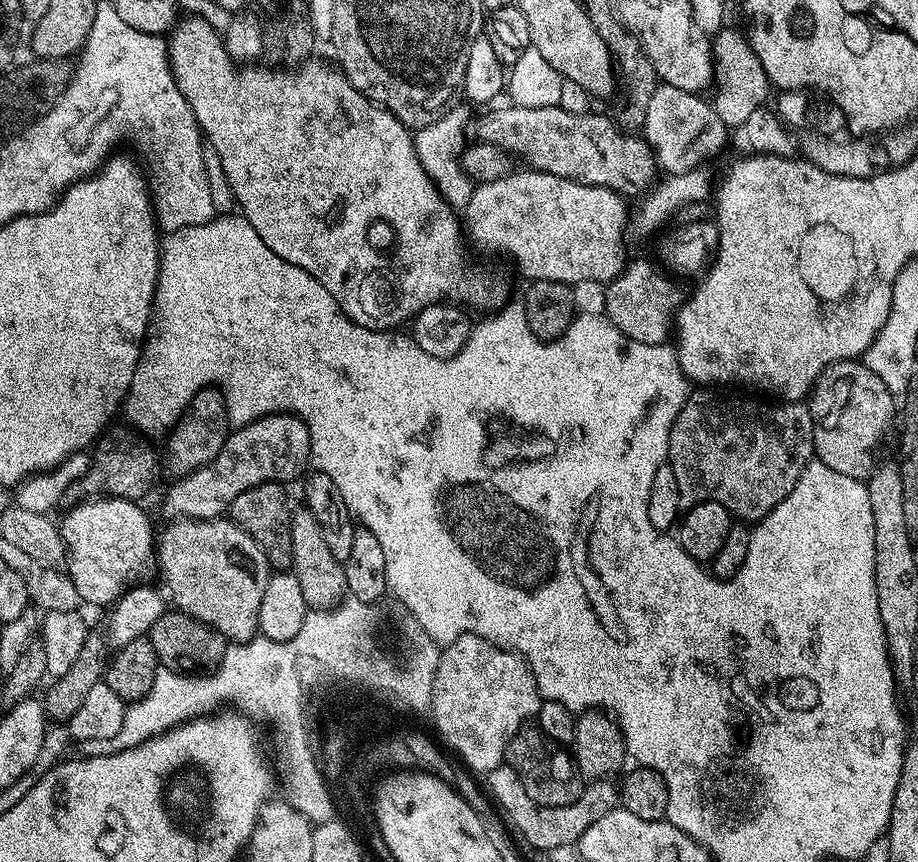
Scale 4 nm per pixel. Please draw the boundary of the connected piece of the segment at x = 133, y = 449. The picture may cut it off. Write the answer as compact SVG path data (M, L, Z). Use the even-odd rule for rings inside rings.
M135 430L127 431L109 431L95 441L96 453L91 453L86 474L78 482L71 484L66 494L62 494L61 509L67 510L75 504L83 504L86 500L110 496L143 501L143 496L151 490L152 483L156 480L156 452L144 441L147 439L141 433Z

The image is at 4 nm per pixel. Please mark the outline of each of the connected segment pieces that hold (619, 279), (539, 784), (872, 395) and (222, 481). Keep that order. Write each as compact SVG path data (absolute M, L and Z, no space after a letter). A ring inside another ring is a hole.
M648 260L625 263L623 270L613 280L609 280L603 289L603 315L607 316L608 321L618 330L622 330L626 338L634 338L634 342L665 343L670 336L670 325L676 309L682 303L679 286L671 280L671 275L668 276L663 276Z
M525 726L517 732L516 737L504 751L507 767L512 768L522 782L526 794L534 798L536 804L558 807L572 804L582 791L582 777L577 769L573 753L567 747L552 740L539 727Z
M859 359L831 364L816 379L807 401L814 422L815 459L830 466L830 470L838 470L838 474L867 481L878 467L880 447L892 428L892 415L898 412L892 400L894 394L886 390L886 382Z
M261 416L246 426L229 431L222 450L218 450L218 458L189 476L173 479L164 496L164 512L168 518L212 520L223 517L242 490L292 480L304 467L309 467L311 459L310 434L299 416Z

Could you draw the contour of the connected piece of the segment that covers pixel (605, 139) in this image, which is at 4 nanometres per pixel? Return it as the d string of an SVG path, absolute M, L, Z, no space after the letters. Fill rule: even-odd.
M554 105L533 109L530 106L509 107L493 107L488 110L493 112L477 120L475 117L474 128L476 124L476 132L480 135L477 137L483 143L493 144L513 157L521 156L529 169L549 172L586 186L611 188L625 198L647 193L657 179L658 165L647 142L631 131L621 130L611 115L599 116L596 110L570 114Z

